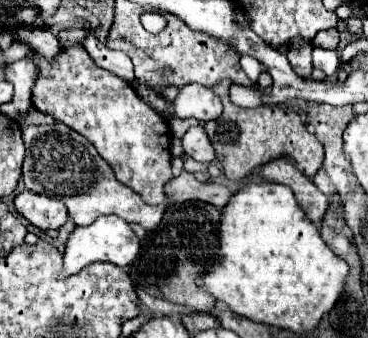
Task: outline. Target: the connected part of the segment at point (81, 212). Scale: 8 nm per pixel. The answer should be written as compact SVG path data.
M53 123L53 125L21 125L23 131L23 141L25 141L25 161L23 161L23 181L25 187L33 193L43 193L49 195L53 199L59 199L65 203L69 217L77 223L77 225L91 225L97 217L101 215L117 215L127 223L137 223L141 225L145 231L153 231L161 217L163 211L167 207L167 203L161 205L147 205L131 187L119 183L113 175L113 169L109 167L109 163L97 153L97 149L79 133L75 133L73 129L69 129L63 123Z

